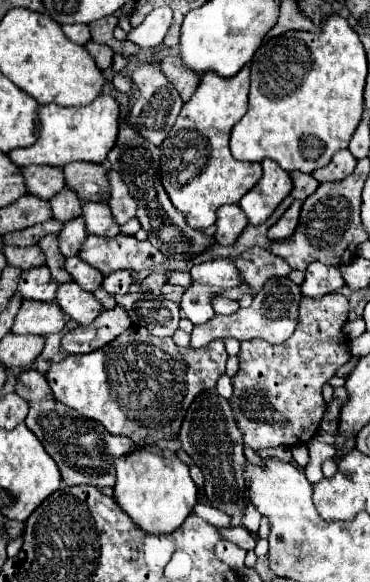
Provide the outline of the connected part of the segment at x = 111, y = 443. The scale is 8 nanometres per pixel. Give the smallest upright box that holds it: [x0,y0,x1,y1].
[16,369,136,487]

